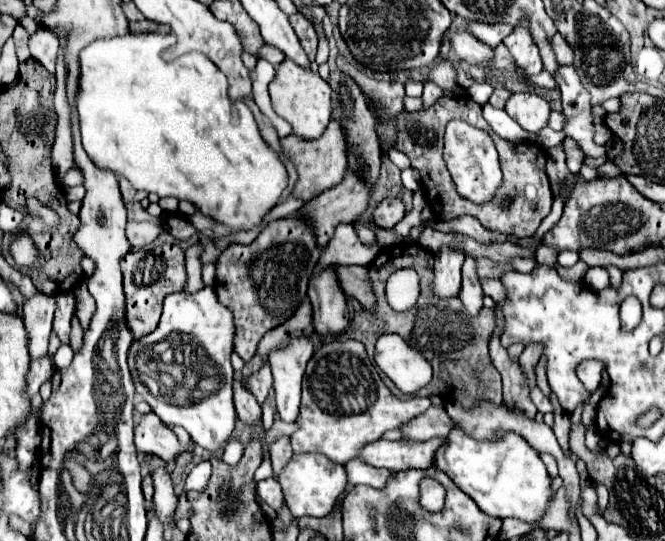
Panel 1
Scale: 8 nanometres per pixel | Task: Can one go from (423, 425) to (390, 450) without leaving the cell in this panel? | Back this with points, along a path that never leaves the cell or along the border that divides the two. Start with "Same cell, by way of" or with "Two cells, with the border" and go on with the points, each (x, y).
Two cells, with the border (403, 440), (423, 442), (429, 441), (429, 439), (446, 438)

